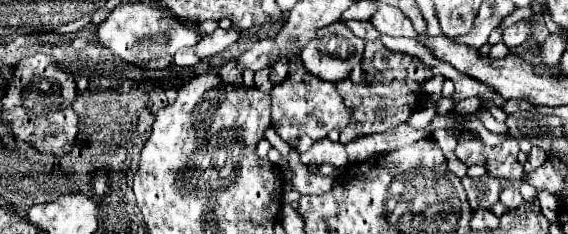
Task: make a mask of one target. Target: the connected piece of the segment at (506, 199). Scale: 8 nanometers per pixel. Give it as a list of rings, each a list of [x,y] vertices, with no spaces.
[[[504,188],[500,192],[500,202],[504,206],[508,206],[508,208],[518,208],[520,202],[522,202],[522,196],[520,196],[520,192],[516,188]]]

